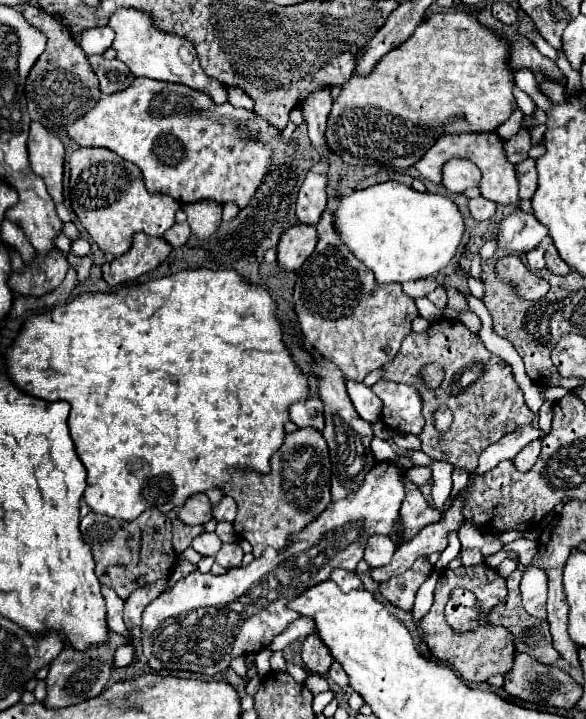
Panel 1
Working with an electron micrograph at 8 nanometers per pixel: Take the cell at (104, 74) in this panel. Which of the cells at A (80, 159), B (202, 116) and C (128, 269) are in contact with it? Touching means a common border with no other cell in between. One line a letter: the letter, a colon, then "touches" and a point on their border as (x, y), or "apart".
A: apart
B: touches (120, 90)
C: apart

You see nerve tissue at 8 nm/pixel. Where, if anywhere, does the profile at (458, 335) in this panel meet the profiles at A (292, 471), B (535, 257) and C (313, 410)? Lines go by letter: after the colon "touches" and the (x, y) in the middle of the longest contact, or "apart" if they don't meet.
A: apart
B: apart
C: apart

